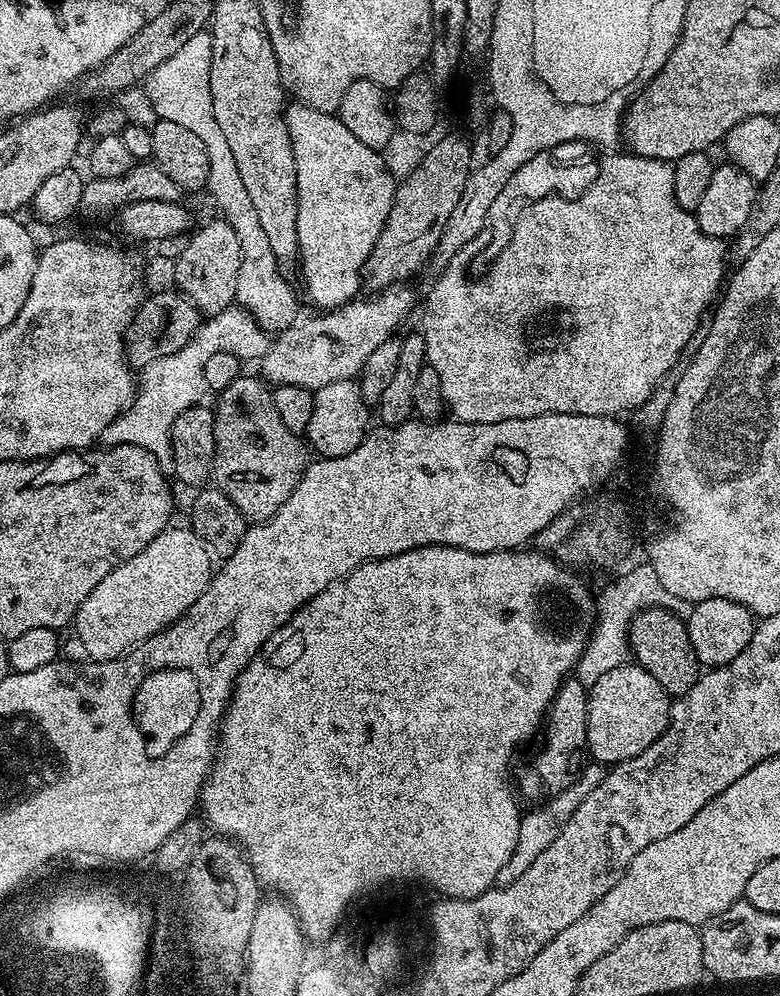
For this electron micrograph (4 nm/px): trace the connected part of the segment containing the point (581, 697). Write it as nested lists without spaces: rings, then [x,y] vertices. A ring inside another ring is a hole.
[[[575,678],[565,679],[546,713],[546,727],[551,731],[551,739],[543,741],[547,751],[539,751],[538,754],[543,758],[540,772],[544,772],[544,780],[548,780],[552,788],[566,790],[586,767],[586,757],[589,755],[588,693],[589,689],[584,688],[582,682]]]

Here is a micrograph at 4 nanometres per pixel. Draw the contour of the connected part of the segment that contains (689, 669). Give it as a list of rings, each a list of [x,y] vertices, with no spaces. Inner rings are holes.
[[[645,608],[635,613],[628,628],[628,647],[631,659],[654,674],[658,686],[662,686],[669,697],[686,695],[690,686],[700,681],[702,665],[694,654],[687,623],[678,619],[669,608]]]

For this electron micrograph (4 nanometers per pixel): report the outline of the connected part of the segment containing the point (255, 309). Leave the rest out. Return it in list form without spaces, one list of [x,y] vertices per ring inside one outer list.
[[[205,30],[194,34],[178,54],[166,58],[162,66],[158,66],[148,75],[146,83],[143,85],[144,92],[148,95],[148,104],[156,111],[156,120],[166,122],[178,122],[185,130],[190,130],[200,141],[202,146],[206,146],[206,158],[208,159],[208,183],[206,192],[212,195],[212,200],[221,208],[222,219],[238,234],[240,239],[240,265],[238,266],[238,286],[236,287],[237,305],[222,310],[216,316],[211,317],[210,322],[201,323],[200,329],[182,346],[182,350],[177,350],[175,354],[166,354],[154,362],[147,364],[138,376],[138,387],[132,403],[120,413],[106,430],[102,430],[99,443],[105,448],[114,446],[138,446],[142,450],[150,450],[154,458],[160,463],[161,468],[171,470],[174,466],[172,457],[172,439],[170,430],[174,426],[174,418],[182,414],[182,410],[190,410],[195,404],[201,403],[208,392],[206,386],[206,362],[213,354],[234,354],[242,362],[259,362],[264,359],[270,345],[270,336],[264,333],[264,328],[271,334],[279,334],[285,328],[298,319],[296,312],[296,292],[291,288],[289,277],[280,273],[278,262],[274,258],[274,250],[270,250],[270,242],[262,230],[262,222],[258,222],[258,213],[250,203],[250,194],[246,194],[246,185],[242,183],[242,177],[238,175],[238,165],[234,162],[234,154],[226,142],[226,134],[222,134],[222,126],[218,126],[218,121],[214,119],[214,102],[210,102],[210,62],[212,61],[212,33]]]

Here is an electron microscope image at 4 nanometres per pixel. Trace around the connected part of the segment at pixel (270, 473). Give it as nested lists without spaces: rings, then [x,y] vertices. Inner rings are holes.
[[[240,375],[226,386],[226,390],[218,393],[214,403],[214,484],[226,494],[226,498],[230,498],[230,502],[234,502],[234,506],[238,506],[248,522],[269,520],[282,502],[290,498],[310,463],[305,441],[282,422],[282,414],[278,414],[274,406],[272,388],[259,375],[256,376]]]

